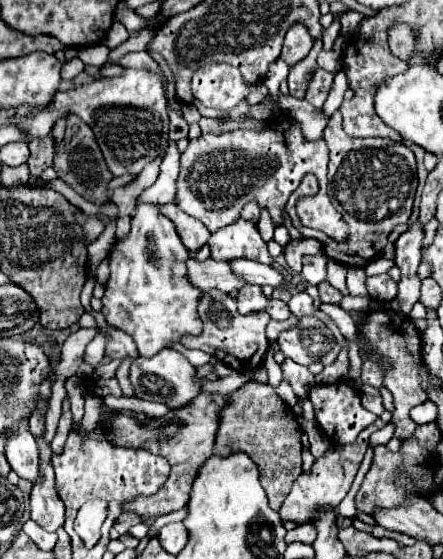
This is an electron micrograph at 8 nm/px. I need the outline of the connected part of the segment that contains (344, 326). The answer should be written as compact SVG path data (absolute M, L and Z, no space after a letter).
M321 303L319 309L321 309L323 313L327 313L327 315L337 323L339 333L341 333L347 341L353 341L353 343L355 343L355 337L359 337L359 333L357 333L357 327L355 327L355 323L353 323L353 319L351 319L351 315L349 315L347 311L343 311L339 305L331 305L331 303Z

